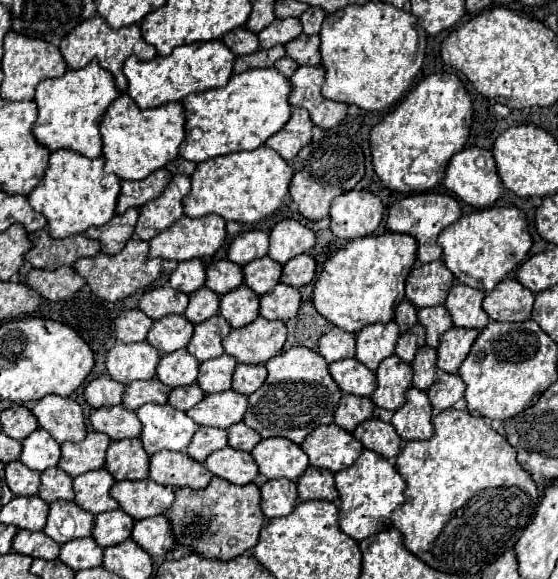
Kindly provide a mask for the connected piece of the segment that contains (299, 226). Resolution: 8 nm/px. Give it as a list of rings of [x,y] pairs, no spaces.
[[[285,219],[285,221],[279,221],[271,231],[269,257],[285,265],[289,259],[313,249],[315,243],[317,243],[317,237],[311,229],[307,229],[303,223],[295,219]]]

